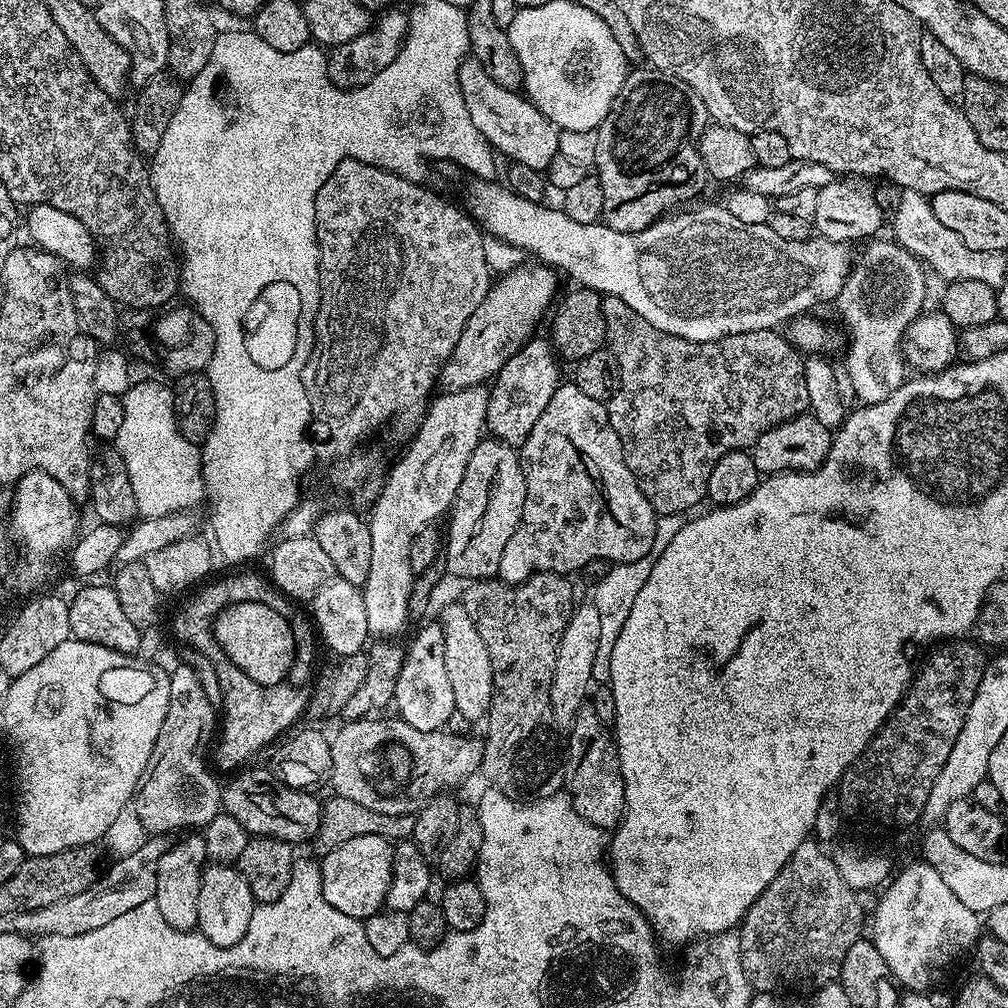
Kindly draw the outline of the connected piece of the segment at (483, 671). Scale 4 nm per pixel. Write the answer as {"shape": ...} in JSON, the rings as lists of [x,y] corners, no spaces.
{"shape":[[[461,602],[446,605],[438,623],[446,638],[446,674],[450,674],[450,686],[454,686],[457,713],[468,720],[483,721],[492,705],[494,686],[489,651]]]}

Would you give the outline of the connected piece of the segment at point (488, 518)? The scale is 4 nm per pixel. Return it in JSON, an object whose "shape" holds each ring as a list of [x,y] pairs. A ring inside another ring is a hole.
{"shape":[[[495,438],[481,439],[466,463],[465,474],[450,509],[452,521],[448,524],[448,532],[446,528],[446,551],[442,556],[442,560],[448,563],[449,570],[454,575],[461,576],[464,582],[493,579],[498,573],[498,562],[502,562],[502,550],[506,550],[510,534],[514,534],[514,530],[520,525],[525,502],[526,478],[520,464],[519,451]]]}

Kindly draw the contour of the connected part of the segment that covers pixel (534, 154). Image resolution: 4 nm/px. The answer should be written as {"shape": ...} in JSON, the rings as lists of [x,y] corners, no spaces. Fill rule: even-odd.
{"shape":[[[466,58],[460,63],[458,82],[474,126],[482,130],[489,144],[501,157],[509,156],[509,161],[533,167],[541,173],[550,166],[550,162],[561,151],[561,129],[551,124],[534,107],[531,100],[519,91],[511,92],[506,90],[506,86],[498,86],[498,82],[494,82],[494,78],[486,74],[486,70],[475,58]]]}

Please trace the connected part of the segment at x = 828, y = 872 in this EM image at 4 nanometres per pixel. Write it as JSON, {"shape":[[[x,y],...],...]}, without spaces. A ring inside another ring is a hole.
{"shape":[[[815,839],[804,840],[802,846],[798,846],[798,850],[794,850],[792,857],[782,866],[782,870],[778,870],[778,876],[774,878],[774,882],[770,882],[770,886],[766,886],[766,890],[762,890],[762,894],[758,894],[754,906],[748,908],[748,912],[738,925],[742,970],[746,974],[749,984],[757,993],[792,994],[788,992],[805,992],[808,994],[817,988],[824,988],[830,983],[839,981],[842,962],[846,958],[846,950],[850,950],[850,946],[854,946],[854,942],[858,942],[862,938],[863,932],[860,931],[866,928],[866,920],[864,924],[864,908],[860,905],[859,898],[856,897],[859,896],[857,889],[850,887],[844,881],[842,874],[838,874],[835,859],[831,855],[827,856],[819,847],[823,848]]]}

